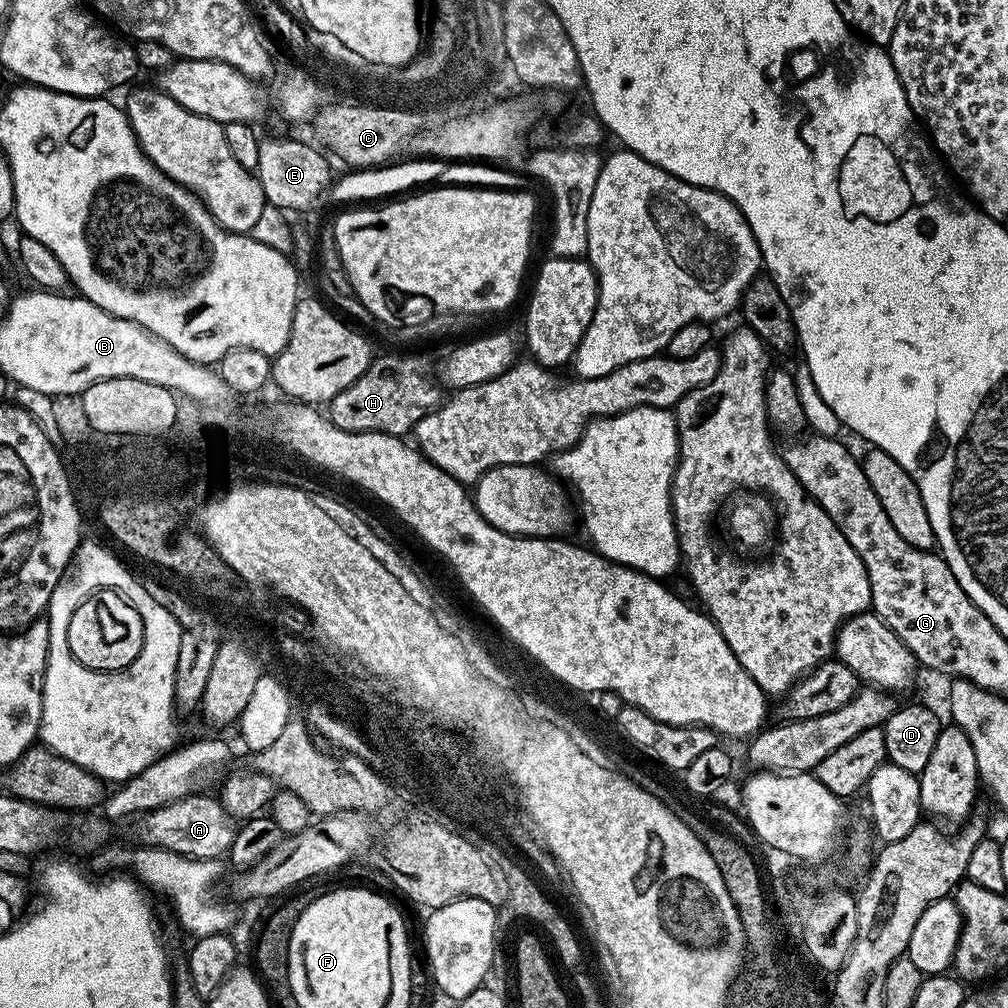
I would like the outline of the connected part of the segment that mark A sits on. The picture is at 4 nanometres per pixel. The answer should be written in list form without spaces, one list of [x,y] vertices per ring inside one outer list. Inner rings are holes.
[[[189,794],[183,800],[145,812],[135,821],[131,838],[137,845],[152,845],[194,860],[219,860],[231,849],[237,825],[215,795]]]

